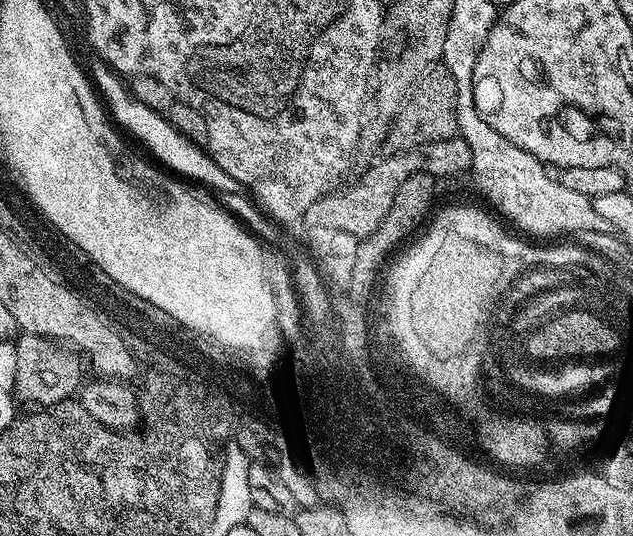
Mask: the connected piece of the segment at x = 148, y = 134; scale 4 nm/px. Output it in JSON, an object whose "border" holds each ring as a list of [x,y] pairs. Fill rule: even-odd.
{"border":[[[97,70],[97,77],[94,78],[93,82],[103,99],[104,105],[107,107],[108,113],[111,115],[112,121],[122,131],[130,130],[154,154],[152,157],[166,171],[172,172],[190,183],[200,184],[202,187],[210,186],[210,188],[205,187],[210,191],[225,190],[228,186],[231,186],[231,180],[227,176],[227,172],[223,172],[223,168],[219,168],[219,164],[215,164],[215,160],[208,152],[195,145],[191,140],[187,140],[187,136],[175,132],[175,128],[169,123],[166,115],[157,114],[151,108],[147,108],[147,104],[139,104],[139,100],[135,100],[130,94],[128,85],[117,74],[109,78],[112,70],[108,74],[105,74],[105,71],[107,70]]]}

